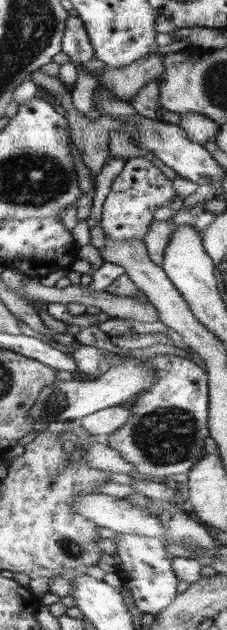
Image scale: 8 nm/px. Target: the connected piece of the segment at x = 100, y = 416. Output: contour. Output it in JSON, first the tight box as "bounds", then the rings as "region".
{"bounds":[79,405,133,438],"region":[[[128,405],[114,406],[81,417],[79,421],[92,436],[104,438],[110,433],[117,432],[129,421],[132,414],[133,411]]]}

